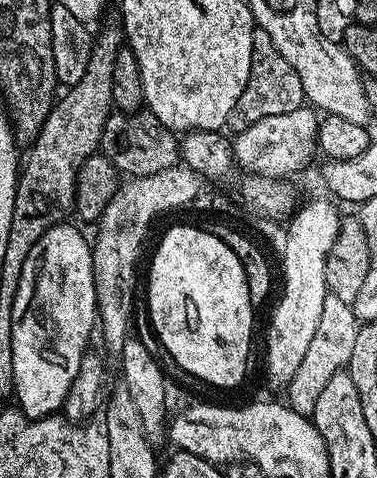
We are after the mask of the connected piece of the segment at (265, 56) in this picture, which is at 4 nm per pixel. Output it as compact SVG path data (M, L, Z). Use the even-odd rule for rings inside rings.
M256 28L253 32L253 56L249 64L249 80L245 80L245 92L241 92L241 100L233 104L233 112L229 116L227 126L238 132L257 124L257 120L265 120L265 116L285 116L285 112L302 110L305 106L301 79L293 70L293 65L273 44L271 34Z

